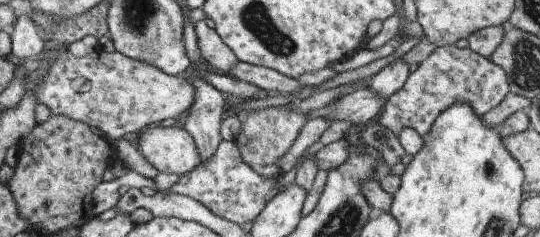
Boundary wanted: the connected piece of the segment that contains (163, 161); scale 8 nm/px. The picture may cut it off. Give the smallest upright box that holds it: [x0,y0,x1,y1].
[137,127,200,175]

